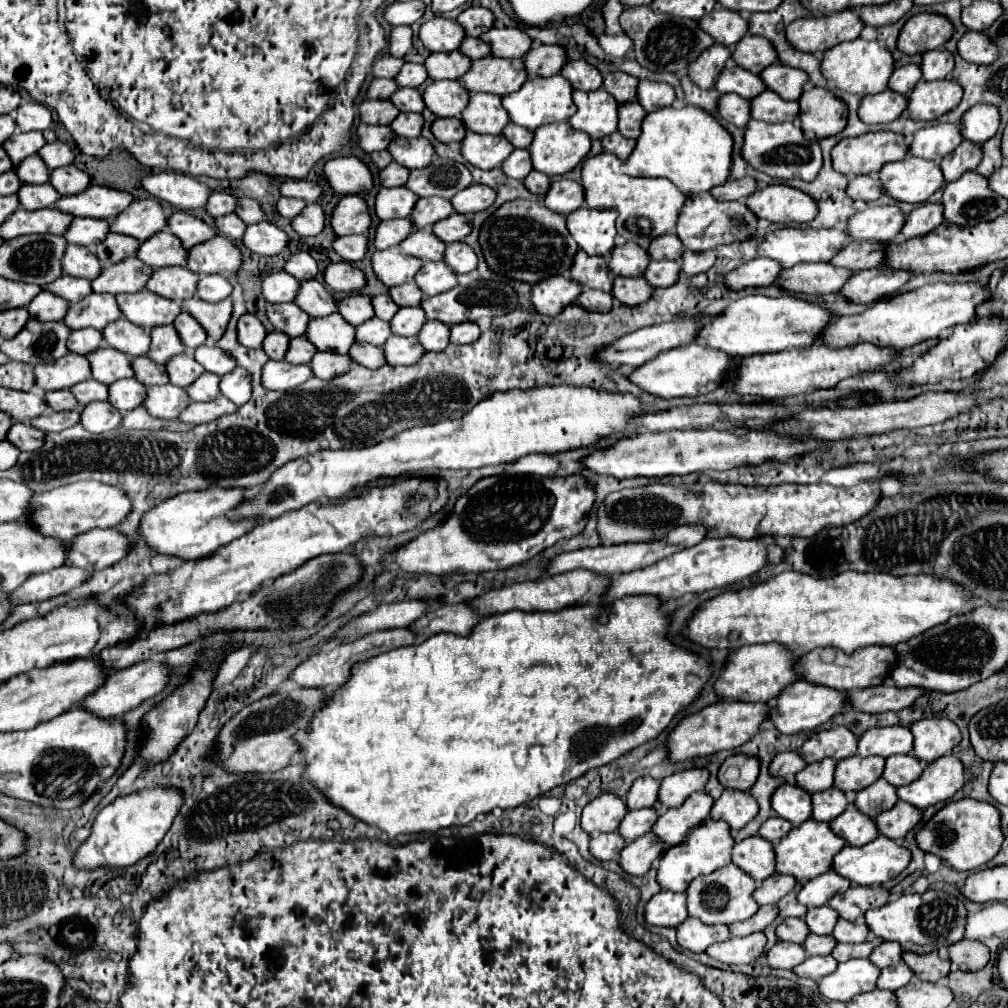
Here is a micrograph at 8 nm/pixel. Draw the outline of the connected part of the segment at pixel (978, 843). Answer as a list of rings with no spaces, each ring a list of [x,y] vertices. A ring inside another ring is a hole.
[[[970,798],[954,800],[942,806],[928,822],[922,822],[916,830],[916,844],[920,850],[940,856],[954,870],[976,870],[992,860],[1002,844],[1000,812],[988,804]]]

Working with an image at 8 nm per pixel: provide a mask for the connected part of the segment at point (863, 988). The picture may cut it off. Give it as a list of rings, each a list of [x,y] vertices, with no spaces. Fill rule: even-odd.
[[[848,960],[844,964],[838,964],[838,968],[820,978],[818,984],[818,992],[828,998],[828,1000],[840,1000],[840,1002],[848,1002],[850,998],[874,990],[876,988],[876,980],[880,976],[880,970],[868,960]]]

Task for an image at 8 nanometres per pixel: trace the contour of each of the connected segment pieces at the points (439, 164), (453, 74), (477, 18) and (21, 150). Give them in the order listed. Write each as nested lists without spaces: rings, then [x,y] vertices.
[[[436,156],[426,168],[410,170],[406,188],[420,198],[442,196],[450,200],[470,184],[472,184],[472,176],[464,164]]]
[[[436,52],[424,62],[430,80],[458,80],[470,70],[472,60],[460,52]]]
[[[470,6],[466,8],[458,18],[458,24],[464,28],[466,36],[480,36],[484,32],[488,32],[494,26],[494,16],[490,10],[482,8],[482,6]]]
[[[14,132],[8,142],[4,142],[4,150],[10,156],[12,164],[16,166],[22,162],[28,154],[36,154],[46,144],[42,132]]]

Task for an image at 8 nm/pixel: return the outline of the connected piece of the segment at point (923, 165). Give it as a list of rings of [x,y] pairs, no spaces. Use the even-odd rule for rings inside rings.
[[[906,156],[904,160],[886,164],[878,180],[882,182],[884,194],[896,202],[926,202],[942,184],[942,172],[936,162]]]

